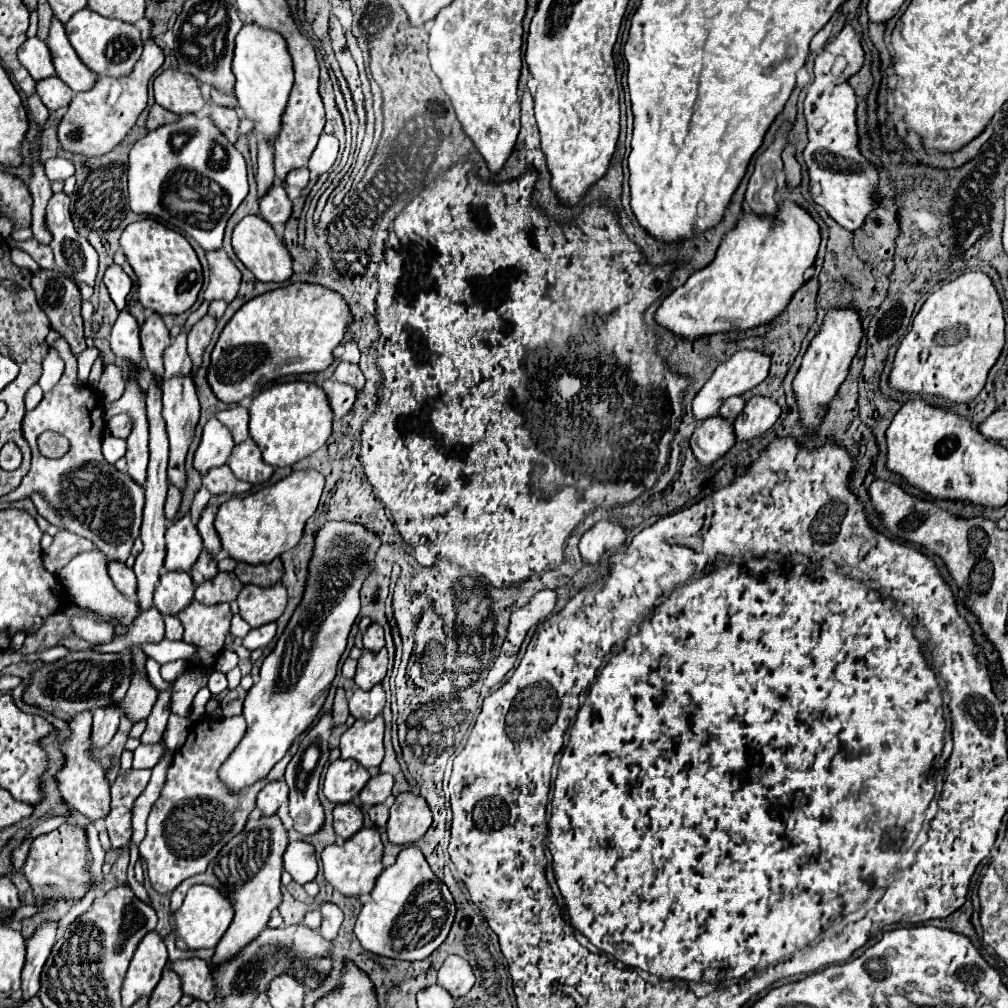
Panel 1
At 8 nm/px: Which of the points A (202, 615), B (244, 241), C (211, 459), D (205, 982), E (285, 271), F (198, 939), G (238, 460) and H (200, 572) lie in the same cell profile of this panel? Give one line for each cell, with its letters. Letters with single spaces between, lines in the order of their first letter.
A
B E
C
D
F
G
H

